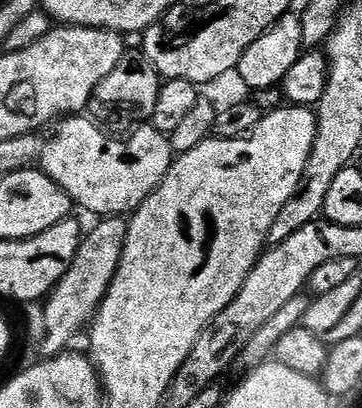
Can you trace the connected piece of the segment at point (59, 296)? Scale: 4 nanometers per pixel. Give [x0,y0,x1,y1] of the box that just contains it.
[28,216,127,358]

